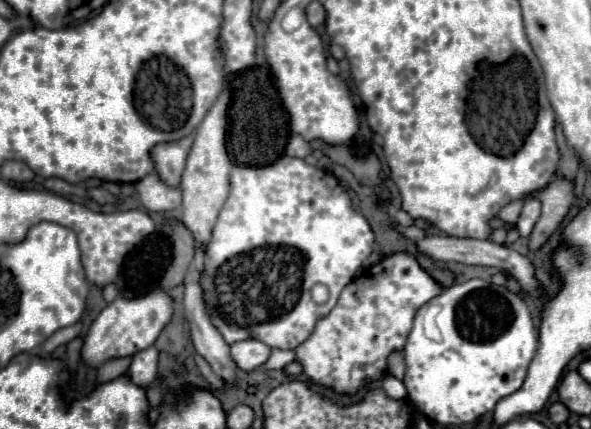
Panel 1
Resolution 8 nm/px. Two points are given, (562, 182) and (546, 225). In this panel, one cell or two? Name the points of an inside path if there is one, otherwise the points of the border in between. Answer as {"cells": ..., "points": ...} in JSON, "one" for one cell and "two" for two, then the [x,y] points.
{"cells":"one","points":[[554,203]]}

